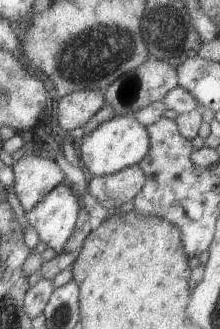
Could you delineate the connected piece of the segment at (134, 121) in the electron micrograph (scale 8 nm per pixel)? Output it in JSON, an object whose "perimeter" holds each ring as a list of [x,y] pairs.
{"perimeter":[[[115,116],[79,142],[80,155],[93,176],[105,177],[140,164],[149,155],[151,134],[137,117]]]}

